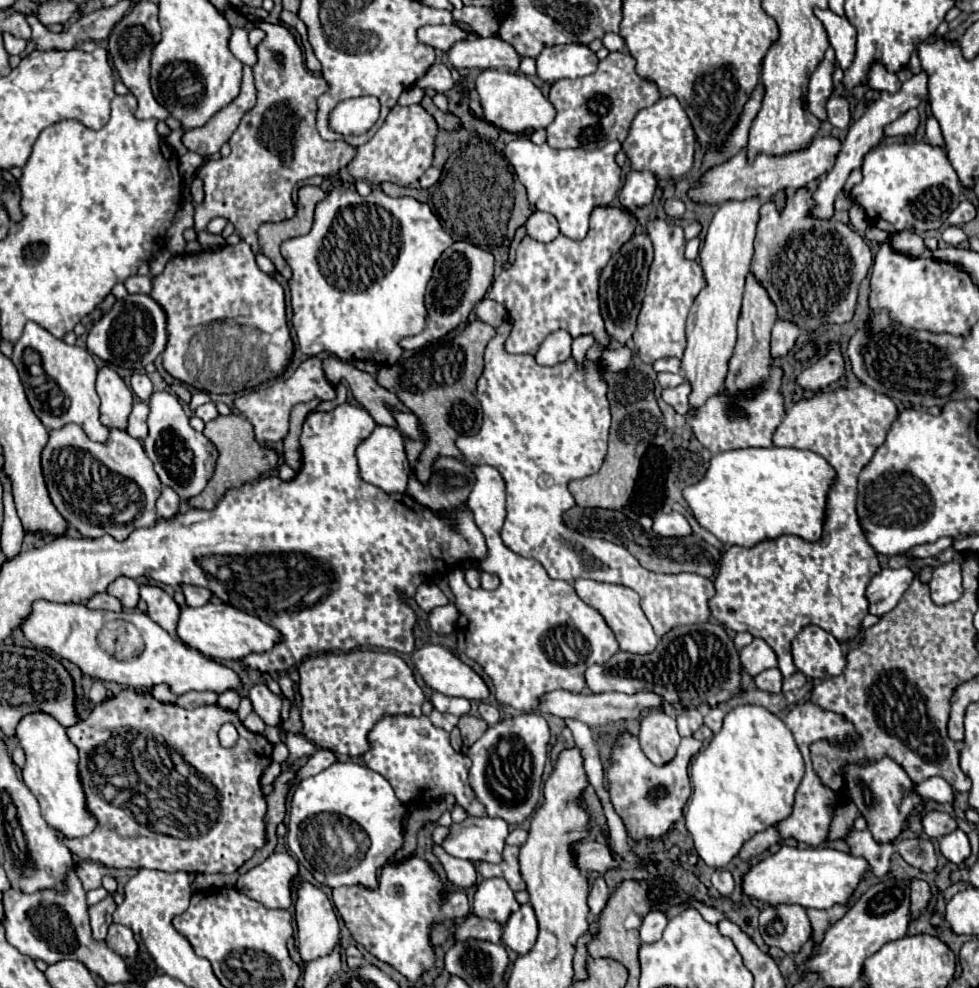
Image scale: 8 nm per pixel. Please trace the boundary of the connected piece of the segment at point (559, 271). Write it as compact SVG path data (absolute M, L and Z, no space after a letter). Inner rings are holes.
M595 207L589 221L589 233L585 239L575 241L565 235L549 243L531 239L529 235L519 243L511 269L505 269L495 277L487 297L501 303L511 321L513 329L505 343L511 353L535 355L543 339L557 329L565 329L571 337L593 335L603 347L609 347L609 333L605 331L603 317L599 313L599 275L607 261L631 239L637 227L637 219L619 207Z

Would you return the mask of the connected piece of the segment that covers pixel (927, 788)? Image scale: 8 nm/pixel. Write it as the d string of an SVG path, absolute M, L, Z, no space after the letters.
M931 777L919 785L915 785L915 791L919 791L919 795L923 799L933 799L937 803L945 803L945 801L953 801L953 789L951 785L941 779L941 777Z

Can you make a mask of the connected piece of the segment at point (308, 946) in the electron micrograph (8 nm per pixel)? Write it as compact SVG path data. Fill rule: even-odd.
M299 883L295 901L295 921L297 921L297 953L305 965L319 957L329 955L339 943L339 921L335 909L327 899L327 895L311 883Z

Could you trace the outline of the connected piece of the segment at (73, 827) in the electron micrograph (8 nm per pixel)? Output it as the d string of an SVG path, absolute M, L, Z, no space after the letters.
M37 711L25 715L19 721L15 737L27 757L27 763L23 767L23 781L37 797L43 819L63 837L81 837L91 833L95 827L95 819L87 815L83 787L79 783L79 753L77 747L69 741L65 727L49 713Z

